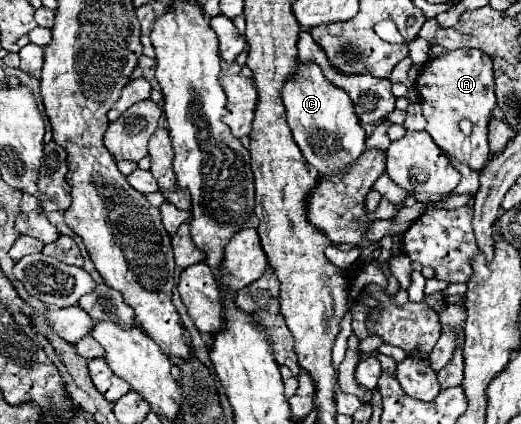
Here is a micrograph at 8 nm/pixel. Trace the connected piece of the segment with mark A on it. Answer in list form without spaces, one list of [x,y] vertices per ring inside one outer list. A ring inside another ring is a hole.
[[[452,50],[438,58],[430,58],[414,82],[418,102],[422,106],[422,116],[426,120],[426,132],[432,140],[456,160],[468,164],[472,170],[480,172],[490,160],[488,148],[488,122],[496,106],[494,96],[494,76],[492,62],[480,50]],[[462,120],[472,122],[472,132],[464,134],[460,130]]]

